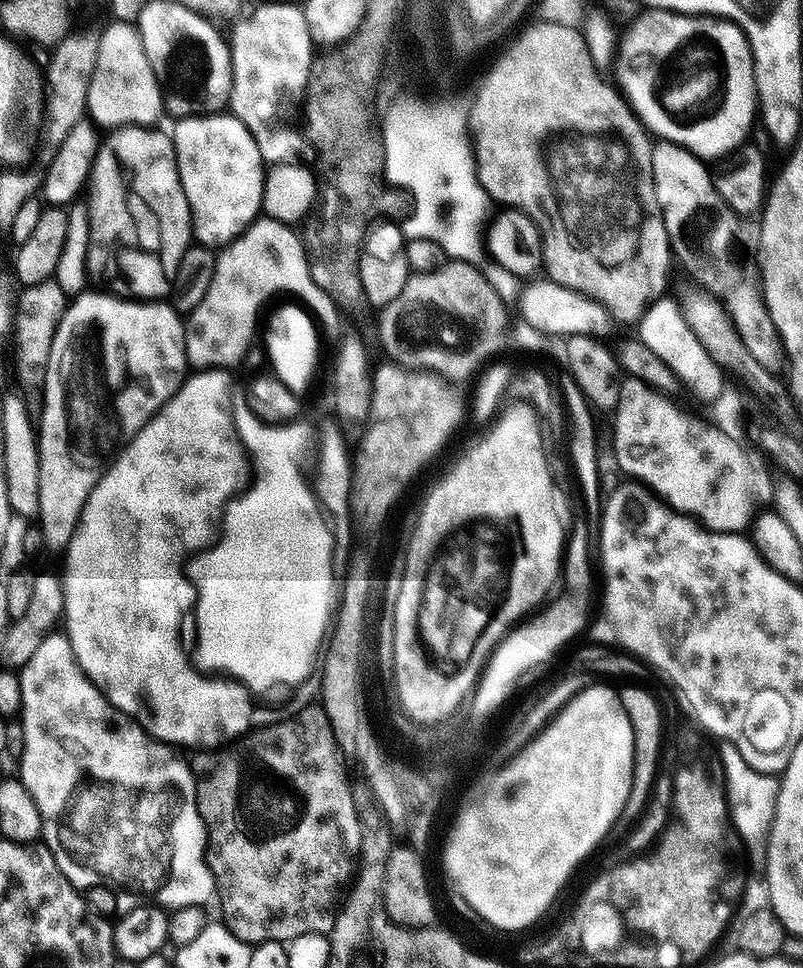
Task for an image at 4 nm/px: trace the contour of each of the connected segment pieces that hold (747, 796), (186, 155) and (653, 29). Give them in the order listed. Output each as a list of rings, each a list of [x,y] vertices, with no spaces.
[[[729,740],[718,743],[718,758],[724,767],[725,788],[728,792],[728,809],[737,835],[746,842],[750,854],[752,872],[745,875],[741,901],[735,909],[735,917],[741,921],[750,918],[755,911],[771,907],[770,888],[765,878],[767,871],[767,839],[775,816],[779,779],[771,773],[756,772],[742,758],[738,748]]]
[[[234,115],[185,116],[173,124],[176,125],[170,128],[170,135],[182,190],[192,211],[195,243],[219,250],[243,234],[261,215],[264,159],[250,130]]]
[[[649,7],[641,11],[635,20],[627,25],[628,33],[623,33],[622,41],[618,46],[618,57],[616,60],[616,71],[620,78],[621,91],[625,99],[631,104],[632,109],[641,118],[641,123],[651,132],[653,137],[661,140],[669,140],[686,150],[690,150],[701,160],[713,162],[719,156],[728,158],[733,155],[745,143],[748,131],[752,128],[752,123],[758,120],[758,101],[756,99],[756,83],[754,82],[754,62],[752,61],[752,51],[748,45],[748,40],[744,37],[744,31],[732,23],[730,20],[721,20],[718,16],[706,16],[703,14],[689,14],[686,12],[668,12],[665,8]]]

